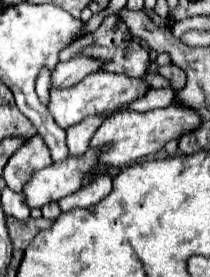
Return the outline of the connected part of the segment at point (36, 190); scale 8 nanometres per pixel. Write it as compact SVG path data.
M88 148L84 156L68 156L66 160L52 162L48 168L36 172L24 186L26 204L30 208L42 208L52 200L60 200L74 194L84 178L100 164L100 148Z

